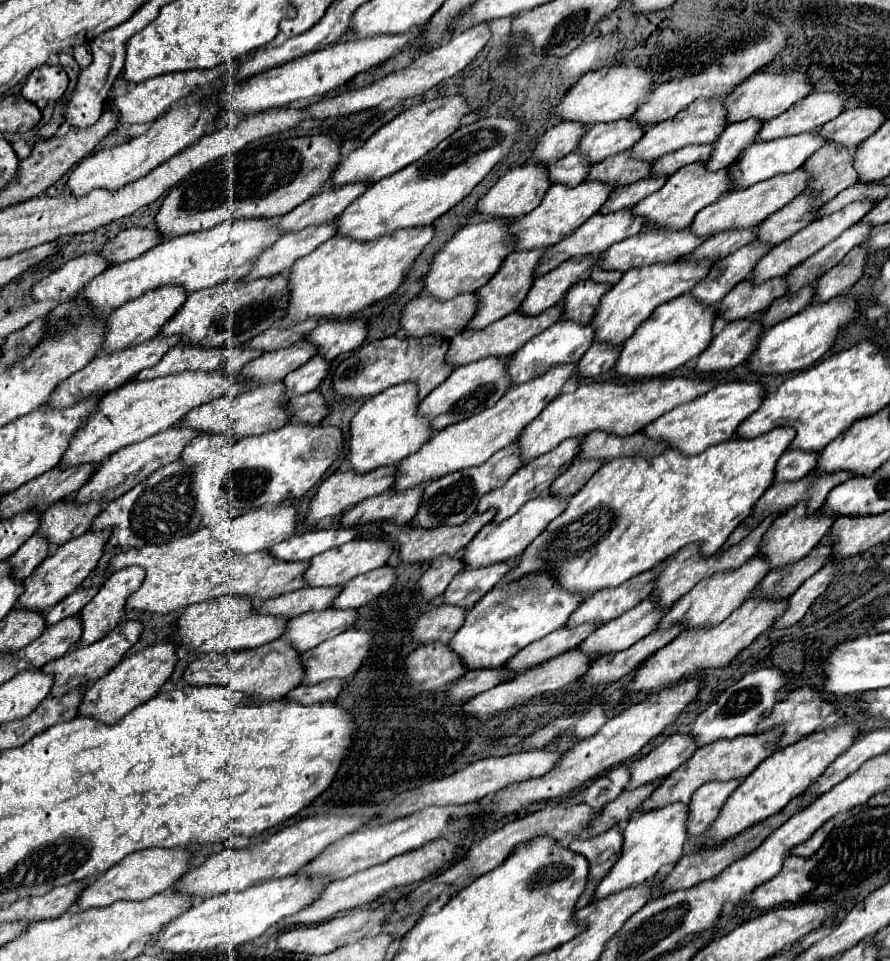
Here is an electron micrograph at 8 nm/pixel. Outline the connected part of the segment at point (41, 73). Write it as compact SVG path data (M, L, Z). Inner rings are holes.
M60 64L56 66L40 66L36 68L26 84L22 86L22 96L30 102L38 100L58 100L68 88L68 76Z

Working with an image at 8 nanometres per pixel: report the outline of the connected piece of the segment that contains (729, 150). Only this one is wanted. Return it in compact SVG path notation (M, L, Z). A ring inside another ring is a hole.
M744 120L744 122L728 124L724 132L718 136L718 140L714 142L714 150L710 158L704 162L704 166L708 170L728 168L736 160L738 152L742 152L748 144L754 142L760 126L762 124L758 120Z

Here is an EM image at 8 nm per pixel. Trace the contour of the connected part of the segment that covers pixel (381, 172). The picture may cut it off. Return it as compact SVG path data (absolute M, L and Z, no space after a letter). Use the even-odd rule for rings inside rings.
M444 96L444 98L432 100L432 102L422 102L422 104L416 104L408 110L404 110L392 122L378 128L360 148L356 148L346 158L342 158L340 164L336 166L336 170L332 172L328 184L332 188L344 186L344 184L354 184L354 182L374 184L374 182L406 168L414 160L420 160L422 156L426 156L444 138L448 138L460 126L462 116L466 116L466 114L468 114L468 106L466 106L464 98L460 98L460 96Z

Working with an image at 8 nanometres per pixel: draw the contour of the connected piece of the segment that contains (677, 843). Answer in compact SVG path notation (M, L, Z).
M682 802L668 804L664 808L640 812L632 816L624 828L624 848L614 864L614 868L604 876L600 886L596 888L596 900L620 892L628 886L644 882L644 878L652 878L658 874L662 866L676 864L682 858L682 846L686 842L686 824L688 824L688 806Z

